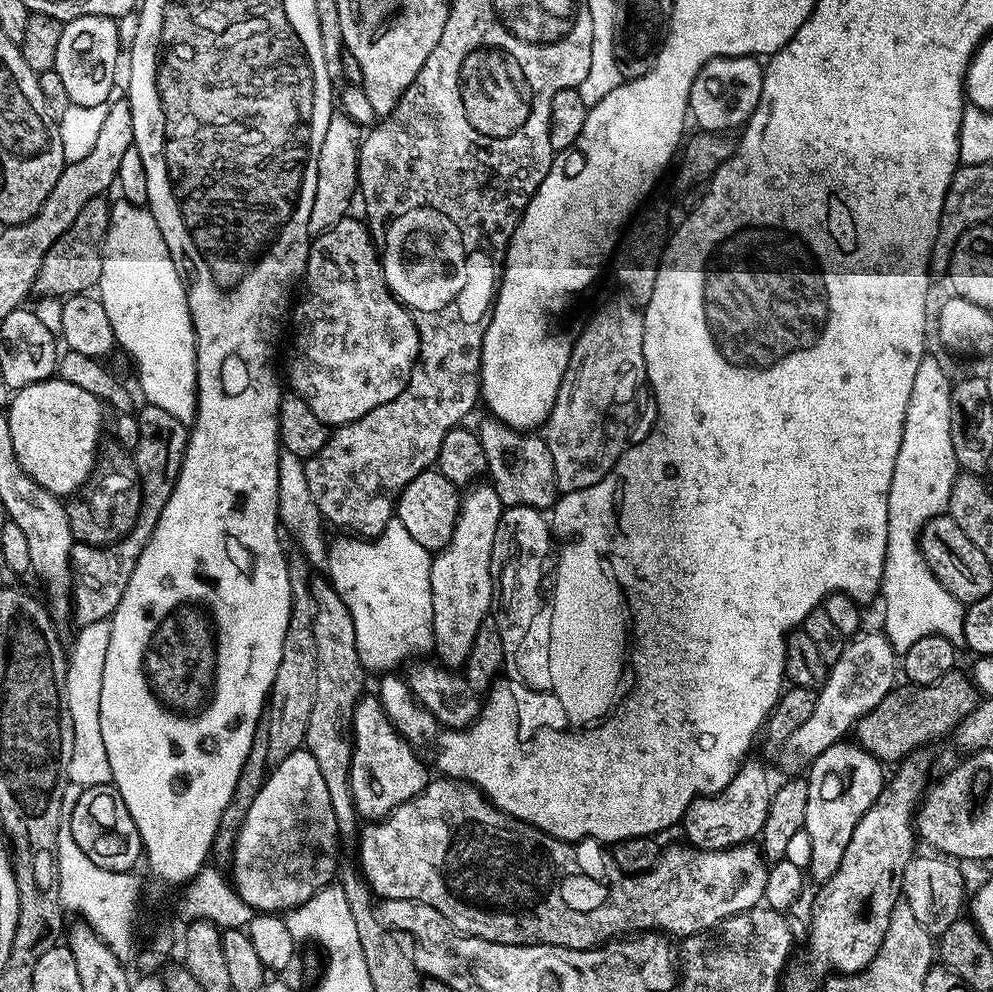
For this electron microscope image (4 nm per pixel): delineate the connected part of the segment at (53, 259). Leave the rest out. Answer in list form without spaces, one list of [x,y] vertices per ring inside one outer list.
[[[95,196],[82,206],[78,218],[74,218],[70,230],[46,250],[46,258],[42,258],[42,266],[36,275],[35,291],[40,296],[70,297],[76,293],[91,293],[99,285],[102,278],[102,254],[106,234],[112,227],[111,203],[107,204],[104,196]]]

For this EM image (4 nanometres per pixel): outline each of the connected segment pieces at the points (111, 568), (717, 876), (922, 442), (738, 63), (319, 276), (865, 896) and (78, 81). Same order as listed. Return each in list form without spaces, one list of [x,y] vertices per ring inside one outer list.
[[[145,403],[143,407],[135,417],[140,435],[134,447],[136,469],[140,475],[140,513],[136,525],[116,544],[108,544],[104,548],[95,548],[89,544],[72,545],[70,608],[73,613],[76,611],[77,625],[80,626],[108,620],[118,602],[122,602],[122,594],[126,594],[130,574],[134,574],[134,566],[138,566],[138,558],[142,558],[142,550],[146,542],[150,542],[150,534],[166,502],[170,502],[170,494],[180,473],[182,458],[188,445],[189,429],[182,422],[178,422],[178,418],[166,414],[166,410],[158,410],[158,406]]]
[[[432,778],[423,792],[420,792],[414,798],[410,798],[406,802],[402,802],[402,806],[398,806],[389,816],[384,817],[383,820],[375,822],[368,822],[359,829],[358,837],[360,836],[360,864],[358,863],[359,871],[362,873],[365,880],[368,881],[368,887],[372,889],[377,897],[386,900],[413,900],[414,902],[422,902],[434,906],[434,910],[438,910],[438,914],[442,914],[448,921],[452,923],[452,927],[457,932],[462,932],[466,936],[477,936],[483,940],[490,942],[498,942],[499,944],[553,944],[554,946],[566,946],[567,948],[595,948],[599,945],[608,943],[609,940],[627,937],[629,934],[639,934],[649,930],[659,930],[661,933],[667,934],[672,938],[683,938],[685,936],[692,936],[695,932],[706,932],[716,924],[722,923],[724,920],[729,920],[732,916],[738,916],[741,912],[757,907],[763,901],[764,891],[766,890],[766,874],[768,873],[768,864],[766,863],[761,849],[755,843],[749,842],[746,844],[735,844],[732,848],[723,848],[722,850],[702,850],[701,848],[694,848],[684,842],[677,842],[671,846],[665,847],[660,853],[660,860],[654,865],[649,872],[642,872],[639,874],[626,874],[614,862],[611,851],[601,841],[593,840],[591,838],[586,840],[578,840],[569,842],[566,840],[559,840],[553,836],[547,836],[542,830],[538,830],[534,826],[530,826],[525,820],[515,820],[510,814],[500,811],[495,808],[484,796],[479,788],[462,780],[454,780],[451,778]]]
[[[926,354],[918,362],[918,374],[914,374],[914,390],[910,390],[910,402],[906,406],[906,422],[902,430],[902,446],[898,446],[898,458],[894,458],[894,478],[890,478],[890,498],[888,499],[888,533],[886,534],[886,558],[884,559],[884,625],[882,631],[892,643],[897,654],[903,654],[926,634],[938,634],[953,642],[963,641],[965,605],[950,594],[934,578],[926,558],[920,553],[920,532],[924,523],[935,516],[947,513],[952,487],[958,475],[958,465],[954,458],[954,442],[950,438],[950,394],[953,381],[948,380],[948,372],[940,365],[940,360]]]
[[[714,56],[707,60],[690,86],[688,111],[702,132],[732,134],[743,129],[762,98],[764,64],[755,56]]]
[[[345,218],[338,221],[334,226],[330,226],[325,232],[319,233],[308,245],[308,261],[304,267],[302,277],[302,287],[298,292],[298,299],[290,312],[290,328],[292,324],[292,345],[288,348],[288,380],[291,391],[318,414],[318,418],[329,426],[339,426],[349,424],[366,414],[375,407],[382,406],[390,402],[401,394],[411,376],[412,367],[415,366],[416,355],[420,349],[420,335],[415,326],[415,320],[411,313],[396,299],[396,296],[388,289],[388,283],[384,277],[384,266],[381,253],[378,251],[378,244],[372,241],[372,236],[368,233],[368,228],[360,220]]]
[[[913,754],[907,760],[899,761],[897,768],[900,769],[893,776],[891,773],[890,779],[870,806],[870,810],[866,810],[858,826],[854,826],[850,846],[846,846],[846,854],[842,854],[842,866],[838,866],[831,878],[819,885],[820,893],[812,904],[812,933],[808,936],[808,968],[816,976],[853,976],[876,957],[886,938],[886,930],[890,927],[890,914],[896,909],[902,896],[904,871],[917,851],[918,837],[914,823],[916,809],[930,783],[928,764],[922,757],[923,755]]]
[[[84,15],[64,24],[53,71],[65,84],[69,103],[98,106],[109,101],[116,80],[120,51],[122,51],[120,32],[118,23],[113,17]]]

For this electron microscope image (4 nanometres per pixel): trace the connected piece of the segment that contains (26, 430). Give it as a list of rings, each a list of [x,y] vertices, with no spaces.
[[[59,376],[50,380],[37,379],[30,386],[19,388],[7,407],[10,436],[13,439],[15,456],[19,465],[40,486],[56,496],[64,498],[76,492],[88,480],[98,455],[104,424],[104,410],[99,395],[87,392]]]

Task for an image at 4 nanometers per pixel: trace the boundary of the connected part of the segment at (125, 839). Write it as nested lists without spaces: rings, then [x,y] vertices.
[[[99,784],[83,789],[72,811],[70,823],[74,842],[82,846],[82,850],[90,858],[90,862],[94,862],[94,866],[126,872],[135,869],[139,860],[141,863],[142,845],[138,826],[134,826],[134,818],[130,818],[130,810],[126,810],[126,802],[122,802],[122,794],[115,784]]]

